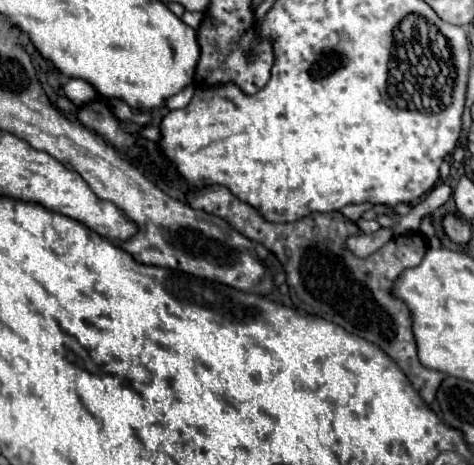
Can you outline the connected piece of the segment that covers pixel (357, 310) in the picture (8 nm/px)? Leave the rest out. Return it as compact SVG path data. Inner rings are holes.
M204 187L200 191L190 191L188 203L192 209L202 209L206 213L222 217L230 227L270 249L280 259L286 271L286 283L296 307L312 315L320 315L328 321L340 323L340 327L344 327L346 331L380 345L408 375L410 383L416 387L422 399L426 403L434 401L444 375L440 371L426 369L418 361L416 341L412 333L412 313L408 305L392 293L398 277L406 269L416 267L426 255L428 241L422 233L396 235L394 241L386 243L376 253L368 257L356 257L348 249L346 239L352 235L360 235L362 231L340 211L312 213L294 223L268 223L254 207L234 197L226 187Z

